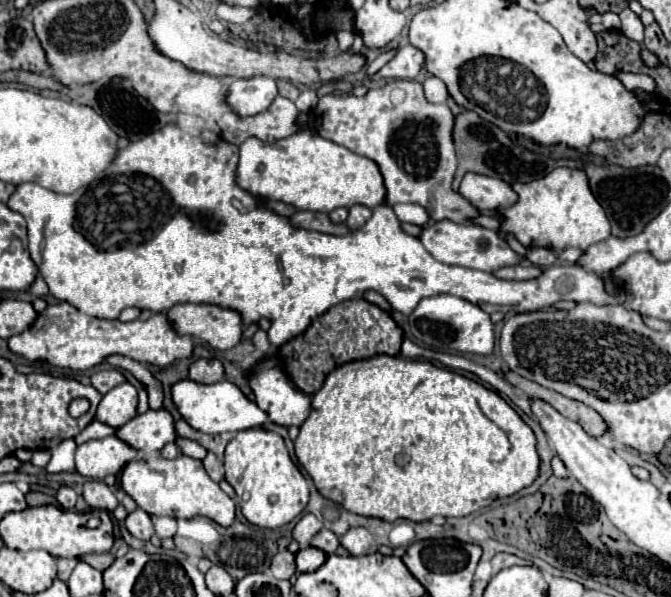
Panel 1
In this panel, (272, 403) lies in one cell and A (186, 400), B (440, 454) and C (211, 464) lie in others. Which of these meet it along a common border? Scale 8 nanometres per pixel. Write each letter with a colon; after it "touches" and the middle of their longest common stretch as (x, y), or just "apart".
A: touches (261, 411)
B: touches (309, 411)
C: apart

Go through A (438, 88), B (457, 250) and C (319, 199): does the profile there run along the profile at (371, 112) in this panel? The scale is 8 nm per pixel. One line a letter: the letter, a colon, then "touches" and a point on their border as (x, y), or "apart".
A: touches (427, 98)
B: touches (453, 221)
C: touches (359, 155)

